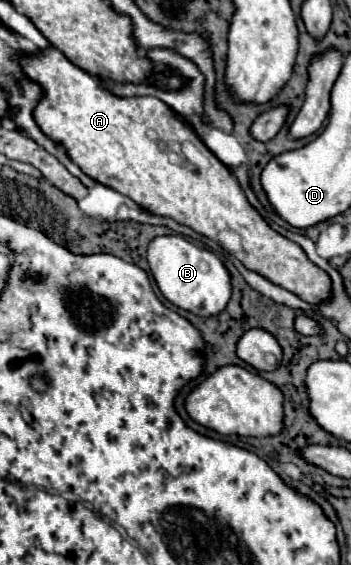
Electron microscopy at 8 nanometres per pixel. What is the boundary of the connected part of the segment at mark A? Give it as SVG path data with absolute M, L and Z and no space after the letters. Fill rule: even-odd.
M46 49L22 59L22 67L46 91L46 97L34 111L36 123L68 151L70 159L88 177L130 197L146 211L170 217L212 241L224 229L238 233L242 249L234 251L234 257L246 269L258 271L270 283L298 295L310 305L330 299L330 275L316 267L300 245L270 229L250 205L230 169L160 99L114 97L98 79L72 65L58 49Z

